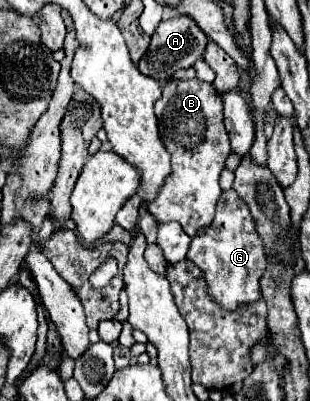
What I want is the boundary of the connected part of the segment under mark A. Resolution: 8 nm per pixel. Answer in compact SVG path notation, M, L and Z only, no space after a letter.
M171 17L167 21L161 21L155 29L155 33L151 35L151 45L145 51L145 55L141 57L141 61L137 63L139 71L155 81L165 83L169 77L173 77L173 71L177 69L187 69L191 67L197 59L201 59L201 55L205 53L205 45L207 45L207 37L205 33L191 23L189 17Z

